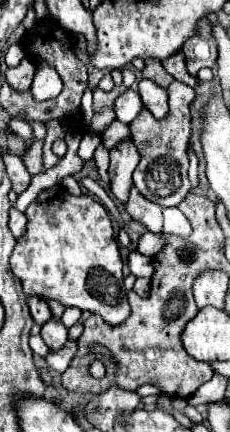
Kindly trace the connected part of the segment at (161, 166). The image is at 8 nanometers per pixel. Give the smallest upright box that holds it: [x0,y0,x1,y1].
[129,81,195,207]

